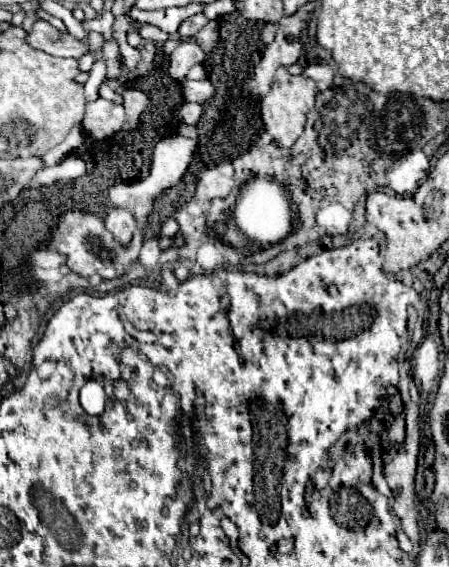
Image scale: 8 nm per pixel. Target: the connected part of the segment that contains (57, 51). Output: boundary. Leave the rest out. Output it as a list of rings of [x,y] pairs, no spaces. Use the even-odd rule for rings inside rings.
[[[37,19],[25,37],[33,49],[41,49],[49,55],[73,57],[73,59],[81,59],[89,51],[99,51],[105,43],[105,37],[101,33],[91,31],[83,41],[79,41],[73,35],[55,29],[49,21],[43,19]]]

